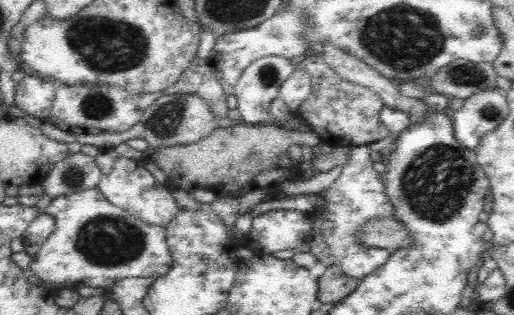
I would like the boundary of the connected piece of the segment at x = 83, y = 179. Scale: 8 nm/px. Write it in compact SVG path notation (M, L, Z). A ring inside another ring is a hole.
M83 153L70 155L56 164L44 178L42 184L47 195L60 198L78 194L85 190L98 189L101 171L95 159Z

